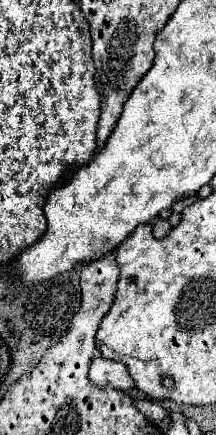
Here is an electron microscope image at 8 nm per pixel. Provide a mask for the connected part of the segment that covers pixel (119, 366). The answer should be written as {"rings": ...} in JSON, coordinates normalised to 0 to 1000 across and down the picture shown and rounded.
{"rings":[[[440,821],[421,830],[412,867],[421,876],[440,876],[440,885],[532,885],[579,903],[597,903],[625,890],[625,876],[588,857],[588,844],[551,830],[486,825],[486,821]]]}

